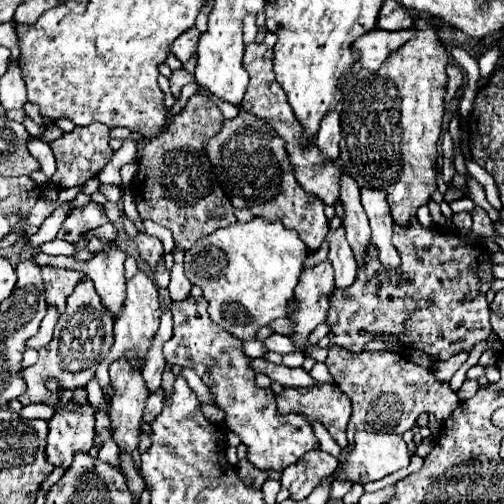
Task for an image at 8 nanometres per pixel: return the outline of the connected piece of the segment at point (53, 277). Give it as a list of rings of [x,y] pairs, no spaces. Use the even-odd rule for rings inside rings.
[[[45,265],[41,268],[46,285],[46,303],[58,307],[60,313],[66,309],[66,297],[74,291],[76,283],[84,277],[83,272]]]

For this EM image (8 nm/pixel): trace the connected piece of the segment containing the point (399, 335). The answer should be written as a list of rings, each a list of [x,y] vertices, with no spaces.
[[[418,221],[416,227],[408,227],[408,231],[394,231],[394,247],[400,251],[402,267],[400,267],[400,283],[392,283],[392,275],[380,267],[376,259],[376,247],[368,251],[364,267],[358,269],[354,285],[348,289],[336,289],[332,293],[332,303],[328,311],[328,325],[330,325],[330,341],[340,345],[352,353],[364,351],[364,345],[372,341],[380,333],[390,333],[392,339],[404,343],[406,347],[420,349],[432,355],[438,361],[446,361],[460,351],[470,351],[476,343],[488,339],[492,333],[488,315],[490,305],[486,303],[486,291],[492,283],[492,259],[488,253],[480,253],[476,257],[474,245],[460,243],[454,231],[440,233],[436,229],[424,229]]]

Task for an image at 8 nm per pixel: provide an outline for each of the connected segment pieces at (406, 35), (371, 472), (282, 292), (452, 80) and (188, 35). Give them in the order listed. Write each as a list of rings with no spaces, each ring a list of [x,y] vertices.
[[[376,27],[376,31],[370,31],[362,39],[356,39],[354,47],[360,51],[360,63],[362,63],[362,67],[366,67],[370,71],[376,71],[384,63],[384,59],[388,55],[396,53],[416,33],[418,33],[416,27],[406,29],[406,31],[394,31],[394,33]]]
[[[356,433],[348,465],[338,473],[354,483],[370,483],[410,465],[408,445],[402,435]]]
[[[254,217],[250,223],[236,221],[232,227],[198,239],[184,255],[184,269],[188,279],[202,289],[210,319],[242,341],[254,341],[260,327],[290,317],[294,287],[306,257],[306,245],[296,231]]]
[[[448,63],[448,67],[446,67],[446,73],[448,73],[446,101],[450,103],[450,101],[456,97],[456,91],[460,89],[460,85],[462,85],[462,81],[464,81],[464,75],[462,75],[462,71],[460,71],[456,65],[452,65],[452,63]]]
[[[196,27],[184,31],[184,35],[180,35],[176,43],[172,43],[172,55],[176,55],[182,63],[188,63],[190,59],[194,59],[198,37],[200,37],[200,31]]]

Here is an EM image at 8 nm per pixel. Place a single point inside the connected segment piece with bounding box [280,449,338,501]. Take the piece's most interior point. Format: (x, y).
(300, 479)

